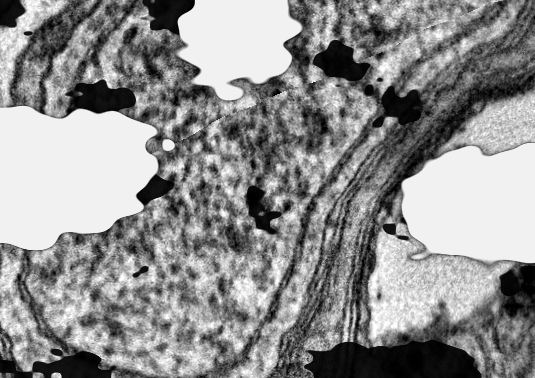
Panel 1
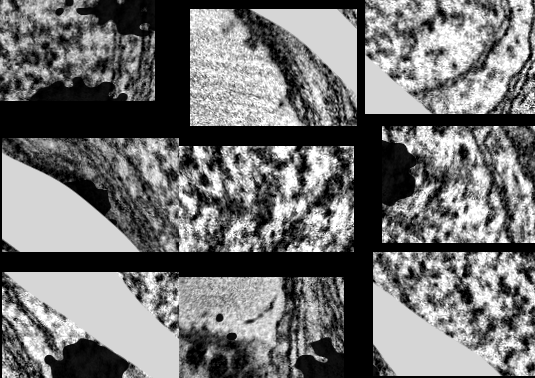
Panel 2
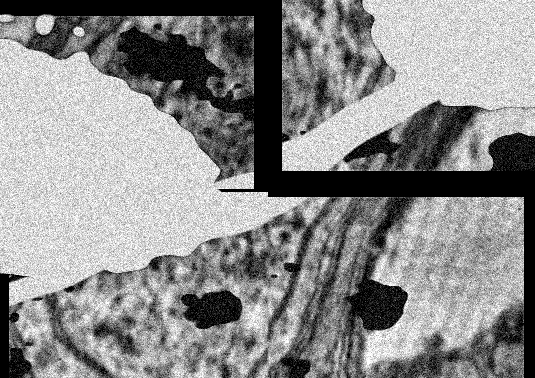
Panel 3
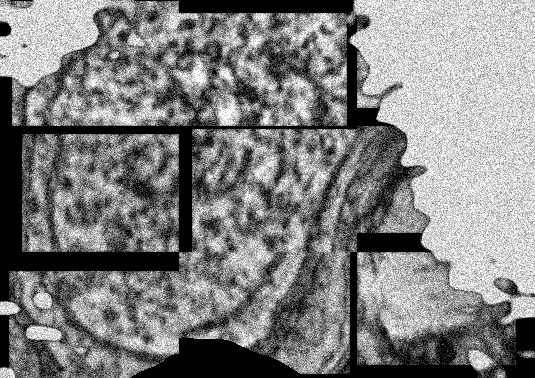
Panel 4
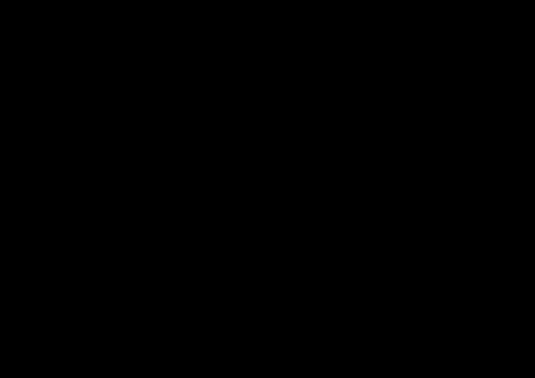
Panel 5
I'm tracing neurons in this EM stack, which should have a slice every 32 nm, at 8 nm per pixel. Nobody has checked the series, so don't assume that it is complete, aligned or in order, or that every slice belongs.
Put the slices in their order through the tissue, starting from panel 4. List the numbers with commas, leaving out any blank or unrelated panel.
4, 2, 1, 3

